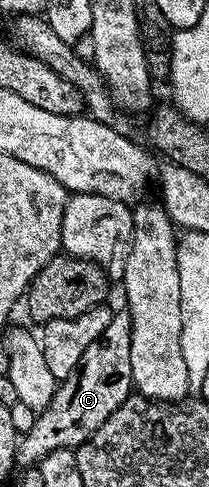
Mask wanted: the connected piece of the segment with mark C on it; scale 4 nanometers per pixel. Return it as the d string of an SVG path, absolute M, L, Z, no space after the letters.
M117 310L114 311L107 330L103 330L103 334L99 334L99 338L95 338L95 342L91 342L91 346L87 346L87 351L83 354L83 358L79 358L79 366L75 371L66 380L58 383L49 405L45 407L44 411L36 413L36 420L31 430L24 432L18 439L16 463L21 466L37 466L40 465L44 456L55 450L80 448L93 437L95 430L99 430L99 426L103 426L103 422L107 422L107 418L111 418L111 414L115 414L115 410L119 410L119 406L123 406L123 402L133 391L131 314L128 310Z

